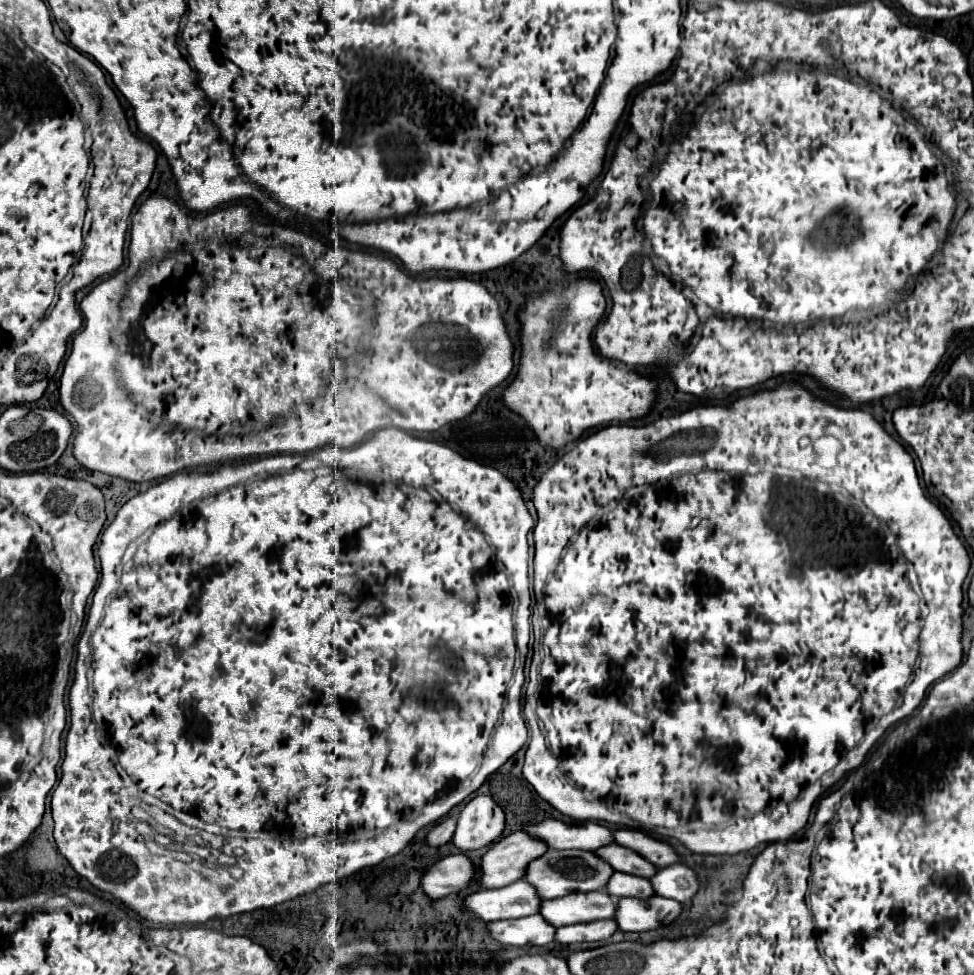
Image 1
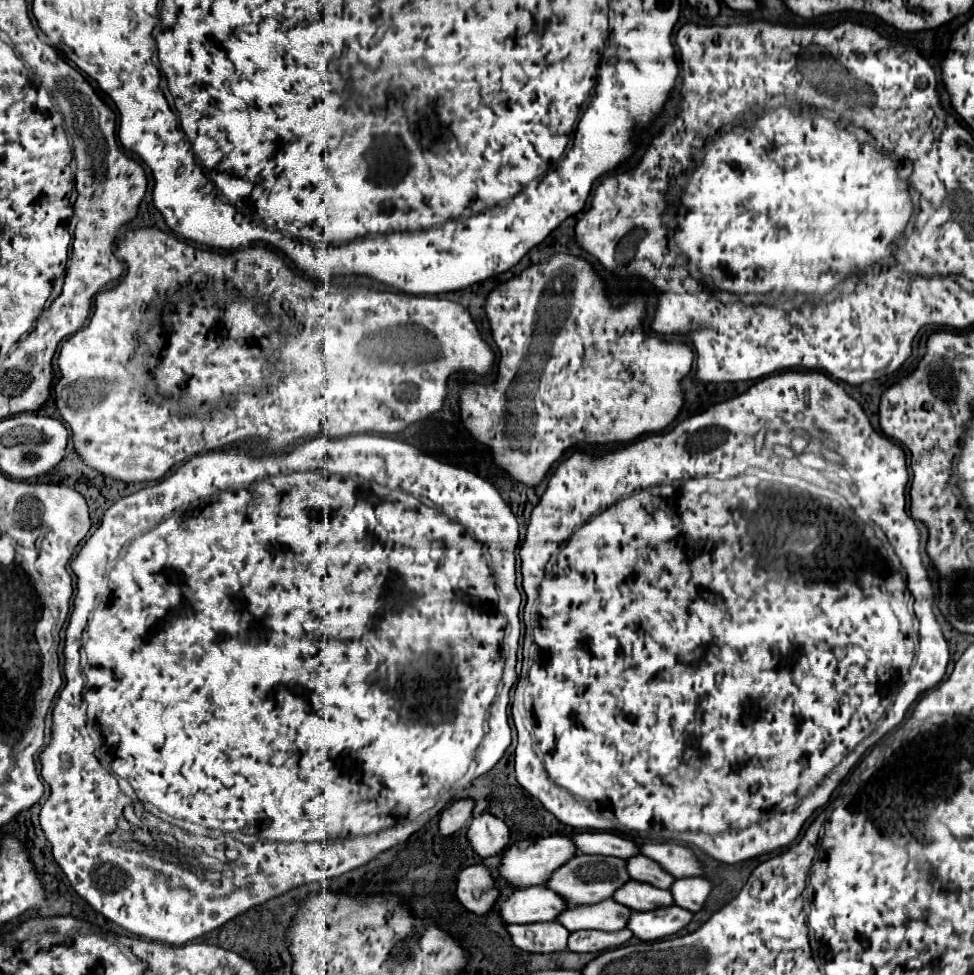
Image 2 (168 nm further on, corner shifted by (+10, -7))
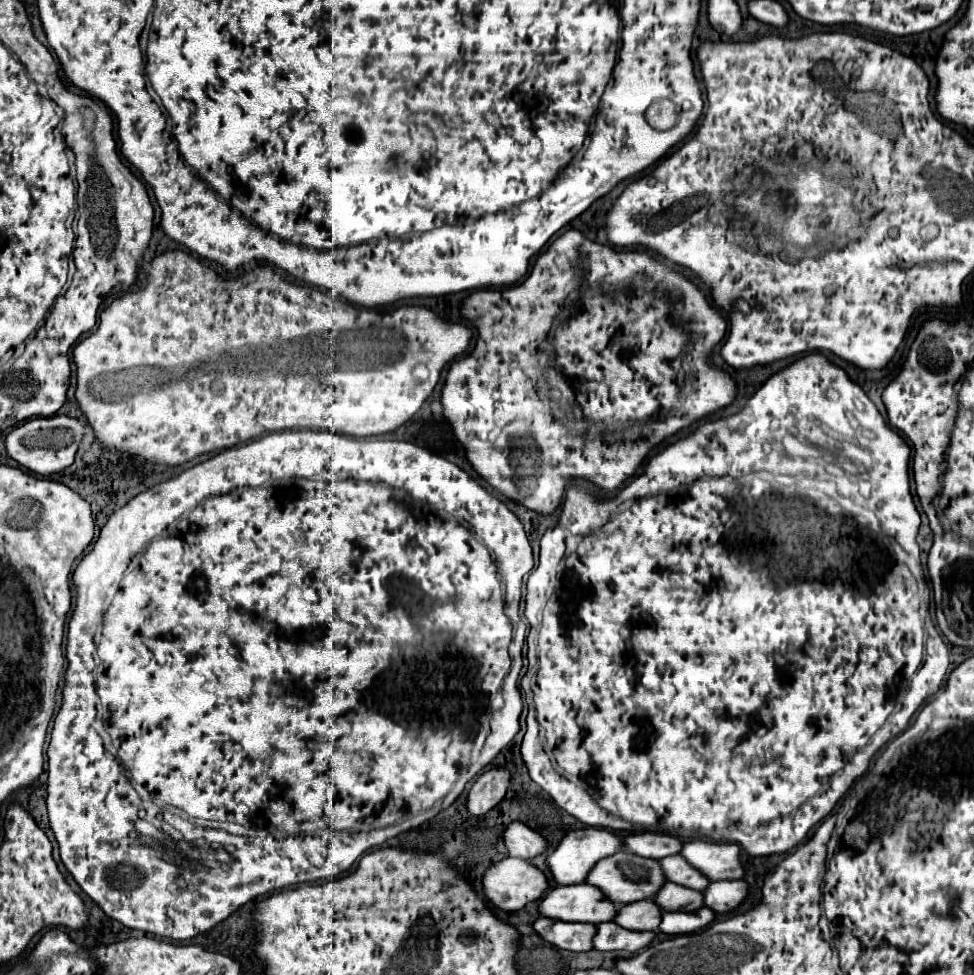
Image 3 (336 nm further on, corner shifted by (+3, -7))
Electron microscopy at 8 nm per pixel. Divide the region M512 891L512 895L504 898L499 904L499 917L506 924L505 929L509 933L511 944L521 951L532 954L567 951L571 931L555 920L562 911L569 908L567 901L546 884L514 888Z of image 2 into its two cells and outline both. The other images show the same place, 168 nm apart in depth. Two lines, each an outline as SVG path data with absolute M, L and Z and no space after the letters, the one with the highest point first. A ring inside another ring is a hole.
M546 884L514 888L512 891L512 895L499 904L499 917L504 924L554 921L569 908L567 901Z
M556 920L530 924L506 924L505 929L515 948L532 954L567 951L568 936L571 933L564 924Z

